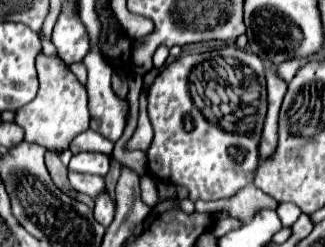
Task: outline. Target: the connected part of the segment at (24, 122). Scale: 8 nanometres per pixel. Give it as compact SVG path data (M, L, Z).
M44 53L36 59L40 89L34 101L16 111L16 123L26 131L26 141L40 143L48 151L62 153L70 147L72 139L90 129L88 97L86 87L58 57L46 57Z

